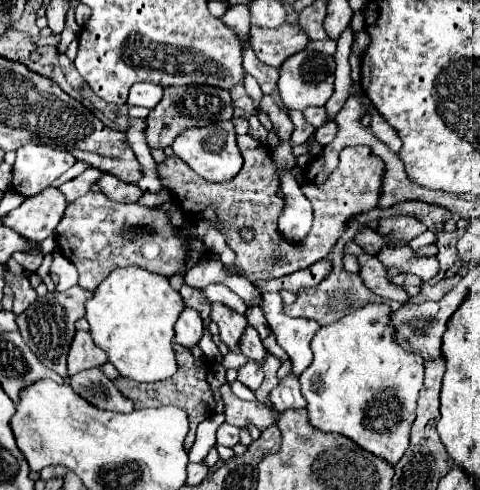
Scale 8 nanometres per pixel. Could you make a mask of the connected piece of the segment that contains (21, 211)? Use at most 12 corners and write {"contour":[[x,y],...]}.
{"contour":[[54,187],[2,217],[26,241],[54,233],[64,195]]}

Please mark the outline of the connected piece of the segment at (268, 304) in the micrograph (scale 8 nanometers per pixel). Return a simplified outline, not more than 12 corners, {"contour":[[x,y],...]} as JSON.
{"contour":[[278,293],[262,294],[260,305],[292,373],[312,361],[316,321],[288,317]]}

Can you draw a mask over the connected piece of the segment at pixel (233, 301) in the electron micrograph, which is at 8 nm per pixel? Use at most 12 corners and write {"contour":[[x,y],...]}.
{"contour":[[220,283],[204,287],[210,303],[222,303],[244,315],[248,305],[242,297]]}

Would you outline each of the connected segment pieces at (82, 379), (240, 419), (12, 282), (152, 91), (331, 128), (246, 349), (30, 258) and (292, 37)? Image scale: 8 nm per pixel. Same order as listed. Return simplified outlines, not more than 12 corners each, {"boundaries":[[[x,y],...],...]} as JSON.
{"boundaries":[[[100,369],[80,371],[68,385],[98,409],[134,411]],[[230,385],[220,387],[226,423],[256,425],[260,431],[278,421],[278,411],[242,401]],[[6,271],[14,291],[12,313],[20,315],[34,303],[36,291],[24,275]],[[136,83],[128,105],[154,109],[164,89],[154,83]],[[334,121],[314,133],[320,145],[328,145],[336,135]],[[246,327],[240,351],[256,363],[266,349],[254,327]],[[42,253],[12,255],[26,271],[36,271],[44,259]],[[250,25],[256,57],[280,67],[308,41],[298,25]]]}

